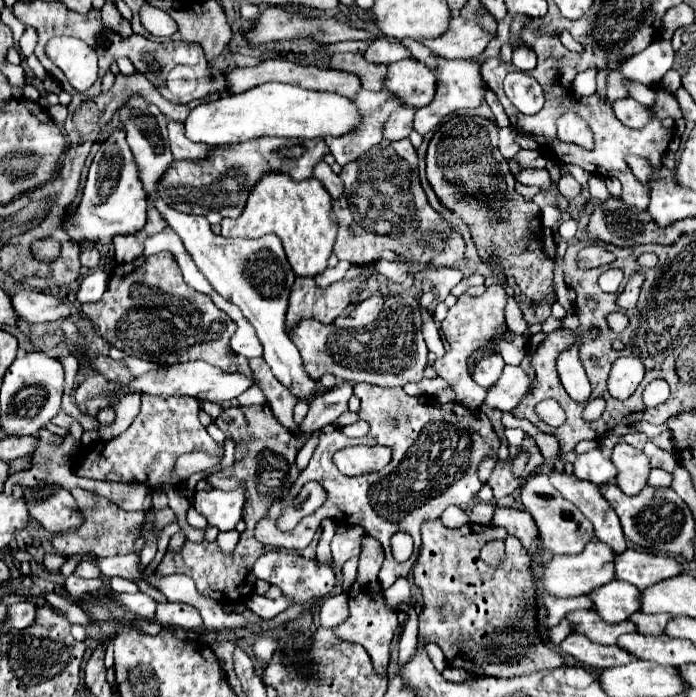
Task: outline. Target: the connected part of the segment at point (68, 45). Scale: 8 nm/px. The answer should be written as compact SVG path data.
M51 38L47 42L47 56L65 72L71 86L81 92L97 80L97 54L79 38Z

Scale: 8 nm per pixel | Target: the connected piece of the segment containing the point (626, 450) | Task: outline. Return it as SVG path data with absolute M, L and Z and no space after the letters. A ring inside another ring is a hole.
M619 442L613 446L611 462L617 468L615 482L619 490L623 490L625 494L633 496L647 484L651 464L643 454L643 450L637 450L625 442Z

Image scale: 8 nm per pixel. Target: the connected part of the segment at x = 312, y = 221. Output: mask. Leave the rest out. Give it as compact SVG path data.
M267 172L259 178L249 192L243 214L237 220L221 220L221 236L225 238L259 238L269 232L277 234L295 274L309 278L315 278L327 268L327 258L333 252L337 230L339 224L335 220L333 200L327 190L323 190L315 178L295 182L289 174L279 172Z

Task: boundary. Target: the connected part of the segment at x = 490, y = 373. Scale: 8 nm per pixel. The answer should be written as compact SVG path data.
M493 352L493 354L489 354L489 356L485 356L485 358L475 362L475 366L473 366L473 380L477 384L485 386L485 388L491 388L493 382L499 378L503 366L505 366L505 362L503 362L501 354Z

